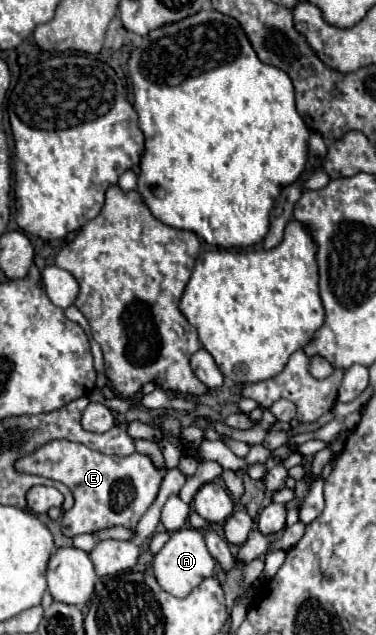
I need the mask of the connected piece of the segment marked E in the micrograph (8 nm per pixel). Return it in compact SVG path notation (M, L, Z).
M50 441L32 453L32 457L20 459L16 469L22 473L46 473L48 479L60 481L72 491L74 509L62 515L62 533L70 539L82 533L96 533L116 525L134 529L140 517L154 503L166 473L166 469L156 469L146 455L104 455L72 441Z

